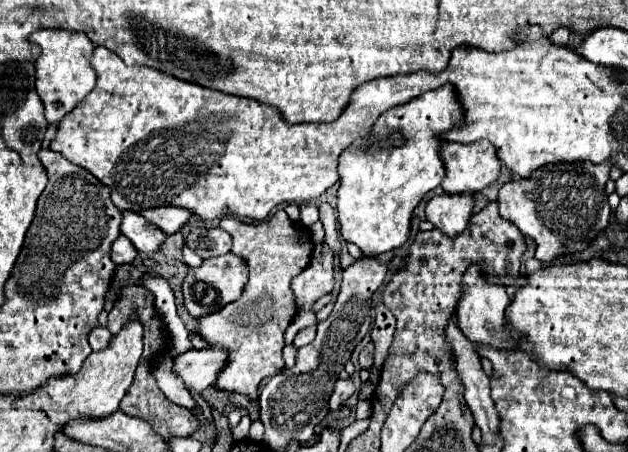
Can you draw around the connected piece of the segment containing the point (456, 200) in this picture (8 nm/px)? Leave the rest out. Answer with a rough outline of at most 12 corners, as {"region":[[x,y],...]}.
{"region":[[471,195],[433,197],[425,215],[453,237],[465,231]]}

